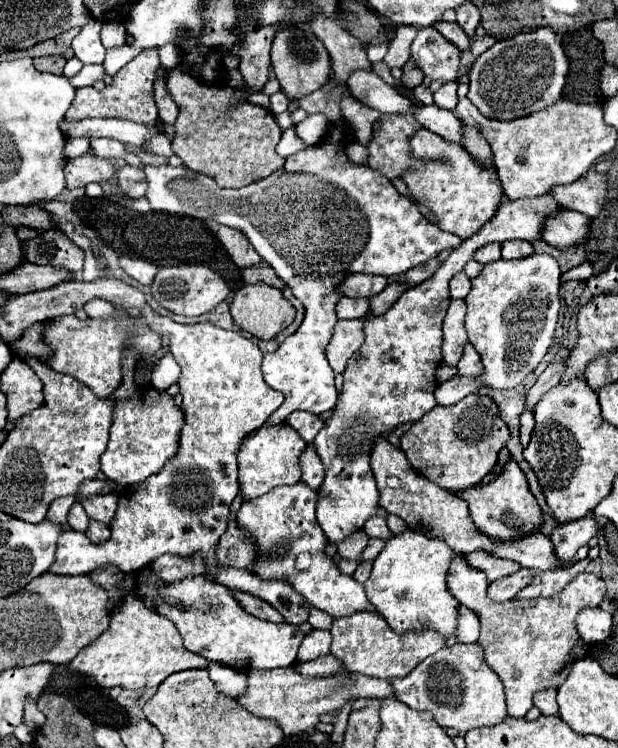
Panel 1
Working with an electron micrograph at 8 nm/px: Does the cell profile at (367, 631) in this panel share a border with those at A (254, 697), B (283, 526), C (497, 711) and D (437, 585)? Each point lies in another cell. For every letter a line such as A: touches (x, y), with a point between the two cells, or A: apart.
A: touches (368, 675)
B: touches (354, 613)
C: touches (418, 664)
D: touches (408, 632)

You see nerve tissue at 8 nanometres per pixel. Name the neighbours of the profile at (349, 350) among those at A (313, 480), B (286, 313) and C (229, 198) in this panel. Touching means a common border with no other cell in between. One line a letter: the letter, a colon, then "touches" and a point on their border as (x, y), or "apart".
A: apart
B: apart
C: touches (326, 347)

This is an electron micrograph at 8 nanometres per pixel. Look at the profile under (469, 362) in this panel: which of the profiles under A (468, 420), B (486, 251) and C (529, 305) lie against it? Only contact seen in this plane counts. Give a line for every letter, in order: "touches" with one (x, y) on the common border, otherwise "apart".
A: apart
B: apart
C: touches (480, 362)

